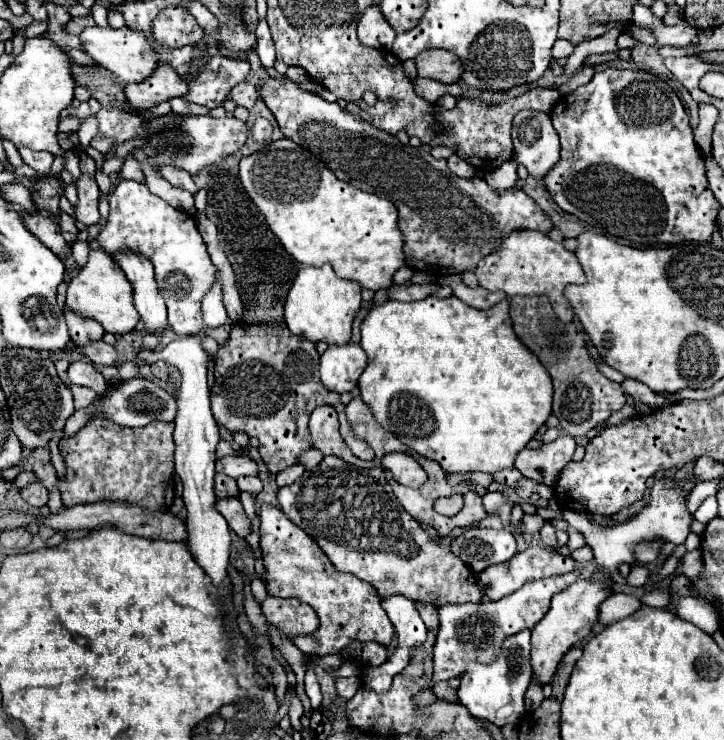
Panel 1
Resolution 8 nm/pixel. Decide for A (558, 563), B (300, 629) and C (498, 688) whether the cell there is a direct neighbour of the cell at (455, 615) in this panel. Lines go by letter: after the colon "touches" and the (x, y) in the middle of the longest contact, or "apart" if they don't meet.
A: touches (530, 581)
B: apart
C: touches (494, 653)

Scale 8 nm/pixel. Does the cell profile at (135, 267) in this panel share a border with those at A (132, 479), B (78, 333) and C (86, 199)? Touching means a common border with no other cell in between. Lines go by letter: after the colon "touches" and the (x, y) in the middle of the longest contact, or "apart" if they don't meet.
A: apart
B: apart
C: apart

